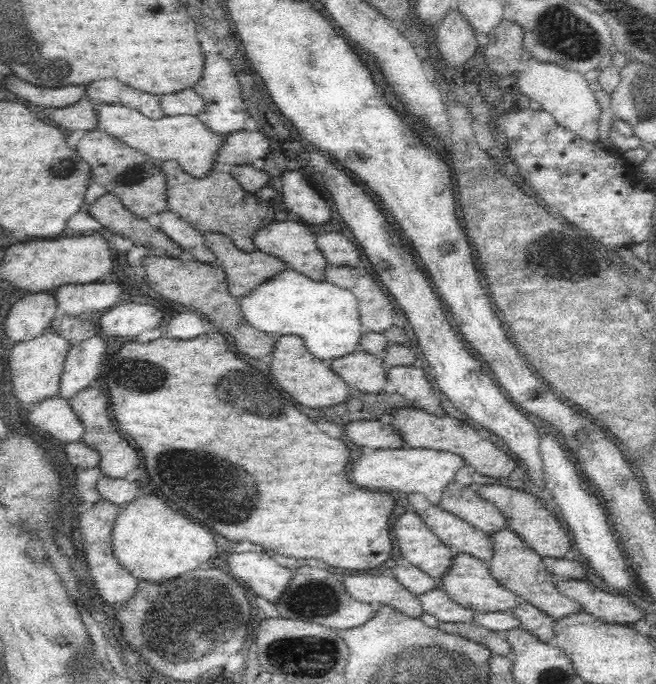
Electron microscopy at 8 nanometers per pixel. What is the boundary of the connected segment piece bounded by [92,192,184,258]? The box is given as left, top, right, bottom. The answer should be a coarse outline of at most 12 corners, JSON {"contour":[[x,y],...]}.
{"contour":[[106,193],[92,213],[136,245],[179,258],[184,247]]}

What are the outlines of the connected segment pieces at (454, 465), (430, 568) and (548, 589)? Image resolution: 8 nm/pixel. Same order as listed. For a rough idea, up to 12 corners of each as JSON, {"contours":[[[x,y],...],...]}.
{"contours":[[[412,447],[366,451],[354,464],[364,487],[420,493],[440,505],[458,454]],[[409,509],[396,520],[402,556],[438,580],[460,553]],[[516,530],[490,533],[490,571],[557,619],[586,610]]]}

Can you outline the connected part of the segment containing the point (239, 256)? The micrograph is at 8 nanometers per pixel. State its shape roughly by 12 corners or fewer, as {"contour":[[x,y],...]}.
{"contour":[[203,235],[242,298],[290,269],[260,250],[240,250],[230,235]]}

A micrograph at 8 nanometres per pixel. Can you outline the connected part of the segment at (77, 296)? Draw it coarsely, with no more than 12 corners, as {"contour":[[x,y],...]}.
{"contour":[[120,280],[68,283],[56,289],[60,313],[118,306]]}

